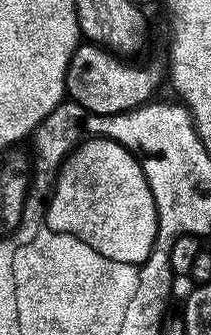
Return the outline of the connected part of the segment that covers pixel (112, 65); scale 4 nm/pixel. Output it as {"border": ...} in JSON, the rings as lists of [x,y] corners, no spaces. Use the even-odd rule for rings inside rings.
{"border":[[[78,44],[67,67],[65,91],[68,100],[82,105],[86,114],[98,113],[100,117],[126,113],[154,100],[156,93],[153,92],[161,85],[160,71],[153,65],[132,65],[129,61],[132,60],[102,49],[100,45]]]}

